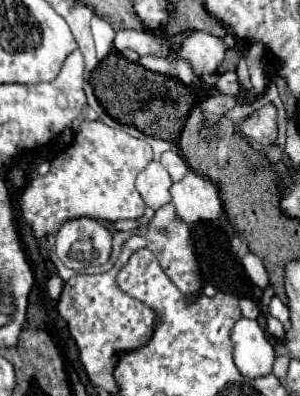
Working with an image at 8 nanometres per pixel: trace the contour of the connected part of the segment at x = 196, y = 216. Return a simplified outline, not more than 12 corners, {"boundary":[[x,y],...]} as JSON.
{"boundary":[[189,172],[171,186],[179,220],[219,220],[217,188]]}

